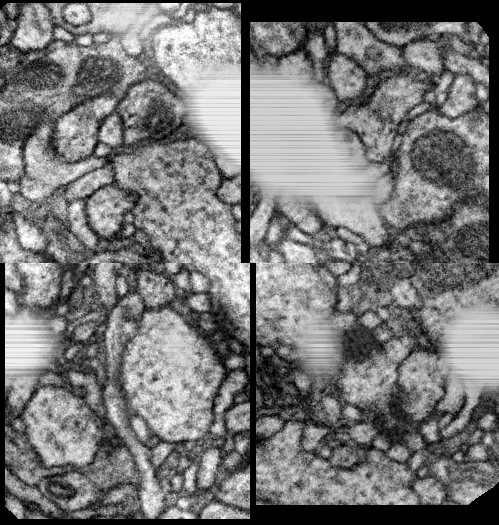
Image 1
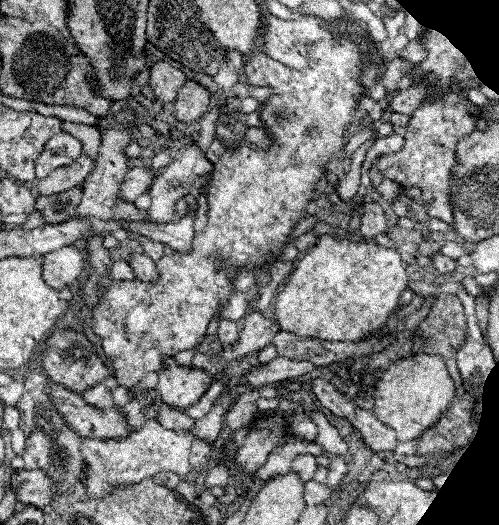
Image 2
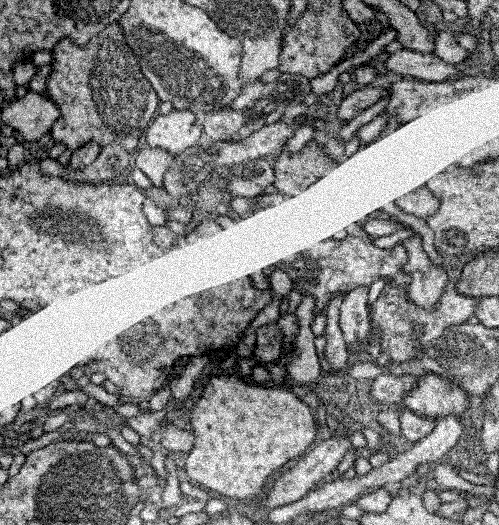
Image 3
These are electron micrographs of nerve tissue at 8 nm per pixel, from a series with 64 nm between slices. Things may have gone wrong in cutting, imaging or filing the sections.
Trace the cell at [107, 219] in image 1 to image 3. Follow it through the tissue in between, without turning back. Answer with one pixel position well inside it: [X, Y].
[434, 397]

